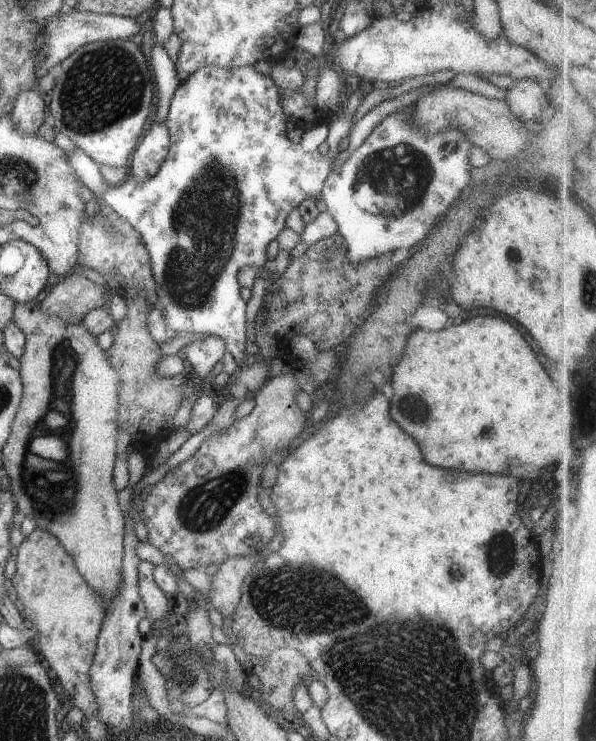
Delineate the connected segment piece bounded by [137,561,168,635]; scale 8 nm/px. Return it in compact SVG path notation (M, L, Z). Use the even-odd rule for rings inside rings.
M140 561L137 566L139 593L144 601L150 618L154 620L159 629L159 634L164 634L163 623L168 604L168 596L154 582L152 572L154 565L148 561Z

